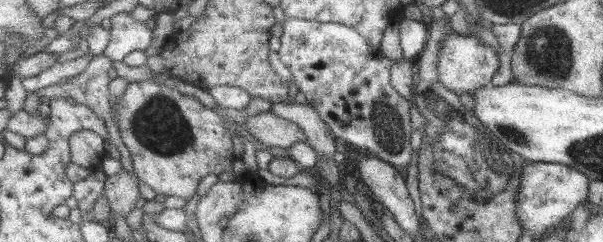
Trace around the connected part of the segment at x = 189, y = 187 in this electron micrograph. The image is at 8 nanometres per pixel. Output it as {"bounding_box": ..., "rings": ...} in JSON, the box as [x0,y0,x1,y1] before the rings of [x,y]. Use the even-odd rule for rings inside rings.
{"bounding_box":[117,82,238,200],"rings":[[[133,82],[119,99],[117,112],[136,174],[168,198],[191,200],[205,176],[231,170],[238,158],[233,134],[225,124],[225,116],[205,106],[205,102],[182,94],[170,82]]]}

